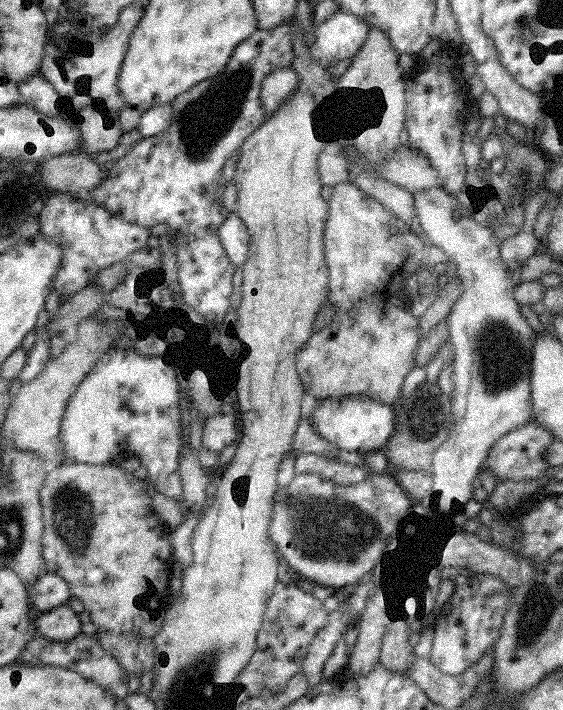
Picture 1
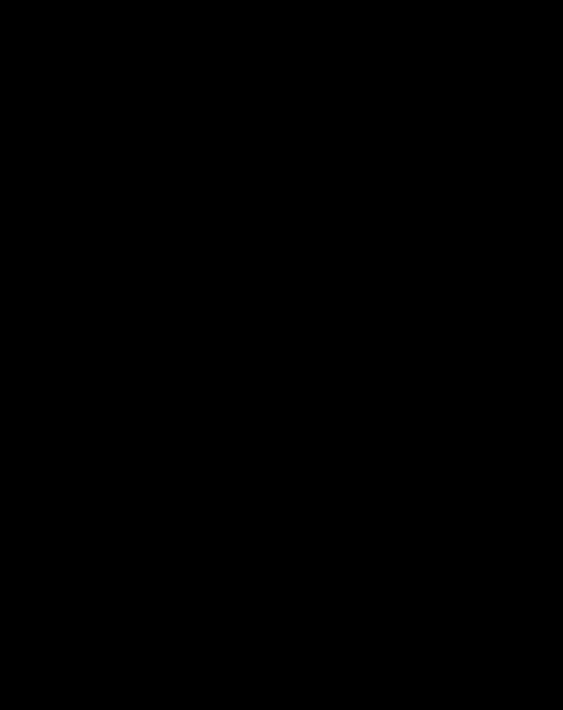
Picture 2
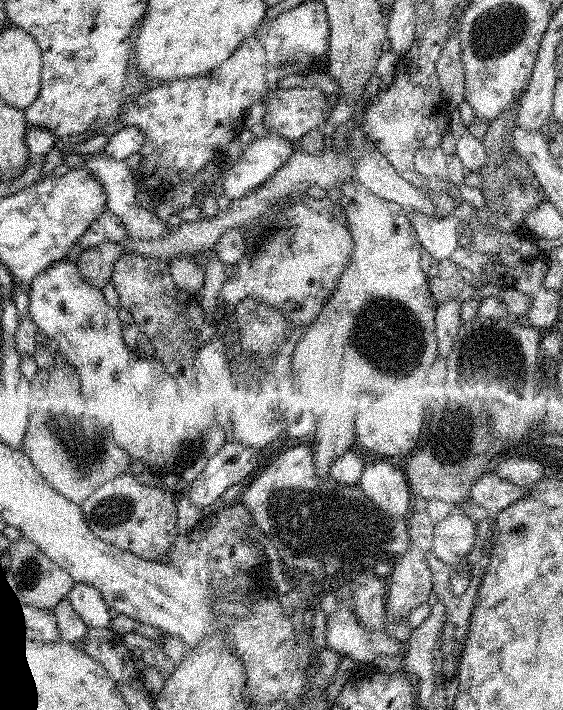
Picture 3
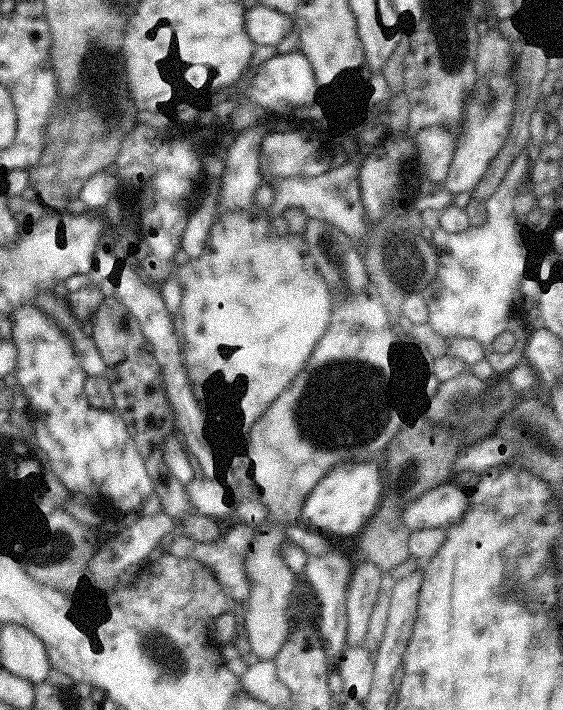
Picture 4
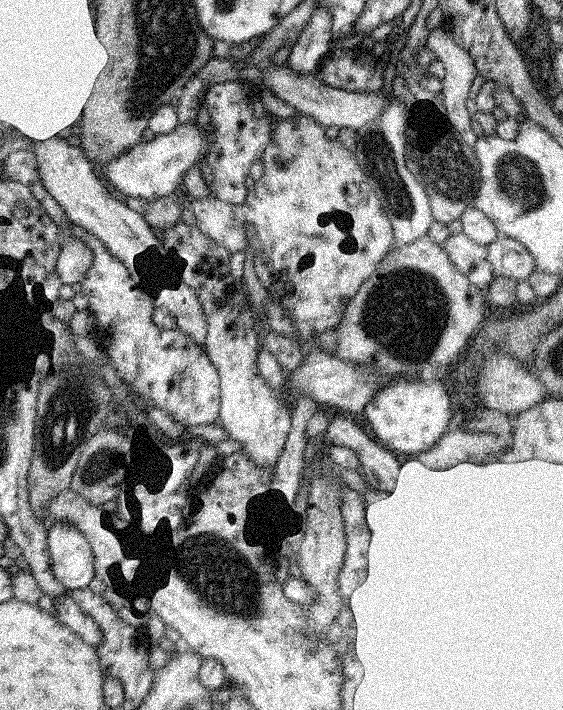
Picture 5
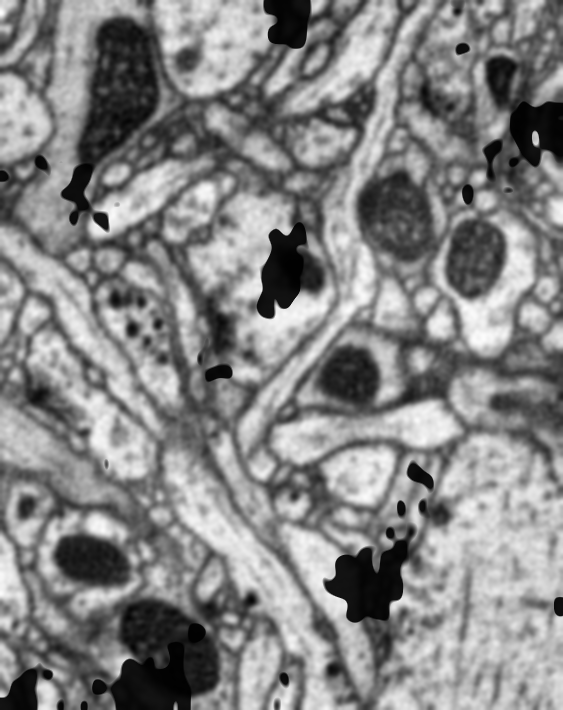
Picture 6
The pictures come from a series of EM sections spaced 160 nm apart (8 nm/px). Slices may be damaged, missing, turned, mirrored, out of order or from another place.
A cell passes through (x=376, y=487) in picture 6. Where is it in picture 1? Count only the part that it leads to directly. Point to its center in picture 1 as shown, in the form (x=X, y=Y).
(x=359, y=424)

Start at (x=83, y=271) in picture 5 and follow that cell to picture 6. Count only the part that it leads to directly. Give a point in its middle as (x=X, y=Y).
(x=35, y=313)

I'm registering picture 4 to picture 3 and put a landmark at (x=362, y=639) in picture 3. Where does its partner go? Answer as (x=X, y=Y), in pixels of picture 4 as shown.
(x=301, y=701)

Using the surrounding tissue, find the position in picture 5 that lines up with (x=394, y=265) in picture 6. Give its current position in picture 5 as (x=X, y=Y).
(x=443, y=199)

